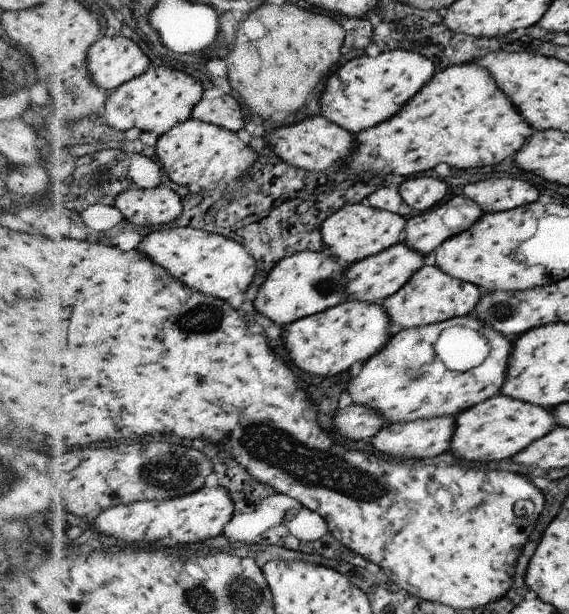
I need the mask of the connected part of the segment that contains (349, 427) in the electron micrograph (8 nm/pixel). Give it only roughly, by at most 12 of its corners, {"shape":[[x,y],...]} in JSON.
{"shape":[[352,404],[338,409],[333,425],[345,439],[379,433],[385,421],[377,409]]}

